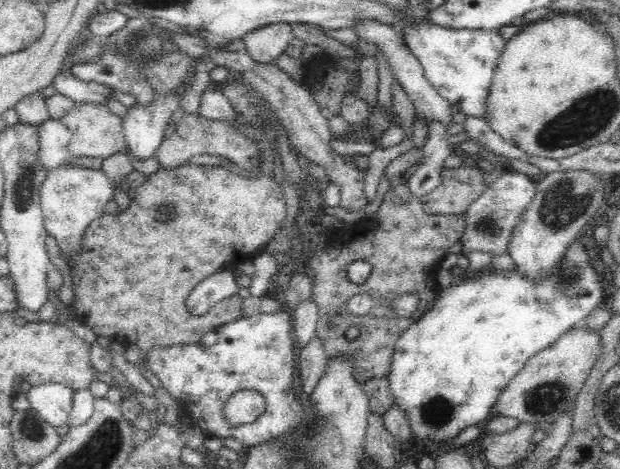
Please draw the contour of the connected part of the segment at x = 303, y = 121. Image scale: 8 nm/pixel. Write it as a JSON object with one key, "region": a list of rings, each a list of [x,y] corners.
{"region":[[[166,30],[164,31],[164,38],[172,48],[181,50],[190,57],[207,56],[219,67],[240,72],[240,78],[246,80],[251,87],[260,93],[261,98],[272,109],[274,118],[277,118],[279,123],[284,125],[289,142],[294,146],[295,153],[300,156],[301,160],[306,159],[322,166],[329,179],[331,179],[331,182],[341,187],[341,208],[348,211],[363,211],[365,209],[369,201],[364,194],[365,176],[362,173],[363,170],[358,170],[354,165],[349,164],[344,159],[345,156],[333,150],[329,142],[331,142],[334,134],[329,130],[327,116],[308,89],[297,84],[296,80],[289,77],[279,66],[273,63],[263,65],[253,60],[251,55],[244,49],[229,52],[215,49],[215,47],[207,45],[201,37],[189,34],[189,32],[172,34],[172,32]]]}

